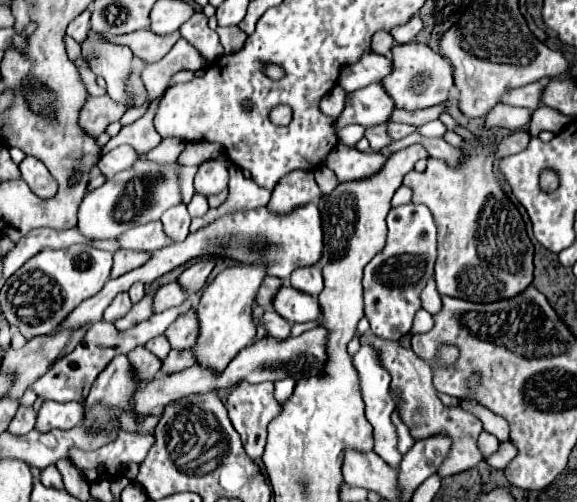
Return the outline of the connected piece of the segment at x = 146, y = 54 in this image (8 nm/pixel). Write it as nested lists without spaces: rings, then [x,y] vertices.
[[[137,30],[131,34],[105,36],[105,38],[107,42],[129,46],[135,58],[143,60],[145,64],[153,64],[153,62],[159,62],[173,48],[173,44],[181,38],[181,34],[177,32],[171,36],[157,36],[157,34],[151,34],[151,30]]]

